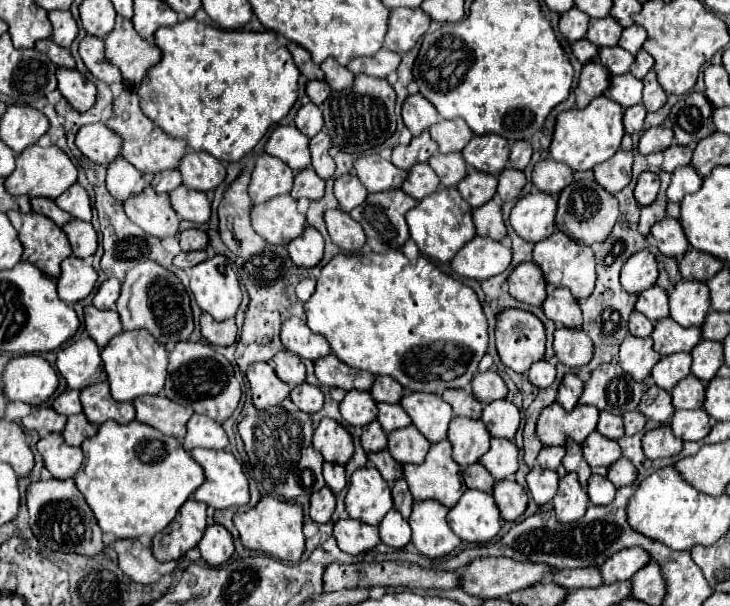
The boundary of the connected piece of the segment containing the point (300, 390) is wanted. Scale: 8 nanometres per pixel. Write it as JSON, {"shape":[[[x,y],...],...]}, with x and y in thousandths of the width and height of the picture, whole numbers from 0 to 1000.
{"shape":[[[411,634],[405,637],[400,647],[397,647],[397,657],[400,663],[419,683],[430,683],[441,673],[444,667],[444,650],[436,637],[427,637],[427,634]]]}

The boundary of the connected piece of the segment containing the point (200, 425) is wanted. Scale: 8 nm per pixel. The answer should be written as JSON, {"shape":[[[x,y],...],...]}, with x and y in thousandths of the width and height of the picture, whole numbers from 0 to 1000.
{"shape":[[[263,683],[263,690],[258,693],[258,713],[249,733],[255,743],[263,743],[263,739],[301,743],[312,736],[312,719],[304,710],[304,703],[293,696],[290,690],[277,686],[277,683]]]}

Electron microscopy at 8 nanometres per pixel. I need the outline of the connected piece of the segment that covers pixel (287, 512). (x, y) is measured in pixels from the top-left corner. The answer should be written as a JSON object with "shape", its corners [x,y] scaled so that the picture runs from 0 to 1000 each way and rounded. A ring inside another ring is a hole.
{"shape":[[[370,815],[359,818],[348,838],[342,838],[337,845],[323,845],[323,851],[321,851],[321,868],[329,881],[329,894],[334,904],[362,911],[362,914],[375,917],[389,927],[408,927],[416,911],[414,861],[416,861],[416,845],[414,845],[411,832],[386,825],[386,822],[370,818]]]}

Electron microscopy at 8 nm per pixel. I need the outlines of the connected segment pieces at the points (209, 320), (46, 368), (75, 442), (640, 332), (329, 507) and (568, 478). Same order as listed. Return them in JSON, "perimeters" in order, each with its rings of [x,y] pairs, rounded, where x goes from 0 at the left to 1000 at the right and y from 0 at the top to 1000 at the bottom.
{"perimeters":[[[[277,518],[274,548],[277,548],[279,561],[290,571],[315,571],[323,564],[323,531],[321,528],[296,531],[290,521]]],[[[55,584],[19,587],[3,614],[3,630],[14,663],[27,660],[41,670],[55,670],[79,640],[74,607]]],[[[101,683],[93,690],[90,706],[85,713],[90,733],[96,736],[110,736],[118,723],[126,723],[132,716],[132,706],[118,693],[115,683]]],[[[866,515],[866,525],[863,525],[863,551],[866,554],[874,554],[874,558],[888,558],[896,545],[896,535],[877,515]]],[[[444,802],[441,809],[427,815],[425,825],[425,855],[436,865],[447,865],[455,855],[455,845],[460,838],[460,818],[455,815],[455,809],[449,809],[449,802]]],[[[775,782],[773,789],[767,789],[767,802],[756,832],[759,832],[762,855],[770,865],[792,861],[803,848],[805,815],[797,809],[789,782]]]]}

